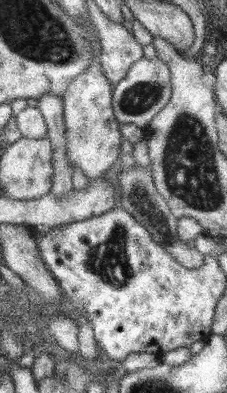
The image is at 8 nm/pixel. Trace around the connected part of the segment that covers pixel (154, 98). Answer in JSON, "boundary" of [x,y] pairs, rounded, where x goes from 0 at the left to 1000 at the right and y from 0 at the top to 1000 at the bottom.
{"boundary":[[[692,145],[586,160],[559,191],[493,221],[493,275],[529,313],[634,326],[736,267],[758,239],[749,176]]]}

